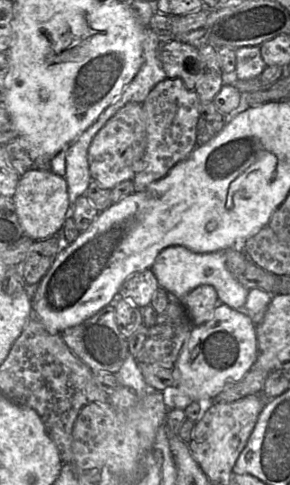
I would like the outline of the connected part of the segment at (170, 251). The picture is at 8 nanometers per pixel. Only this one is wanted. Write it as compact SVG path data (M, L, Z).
M174 245L163 249L156 257L151 270L155 274L160 288L174 293L179 299L200 285L211 285L215 288L219 302L234 309L243 309L249 290L239 283L226 266L225 252L196 253L181 245Z

